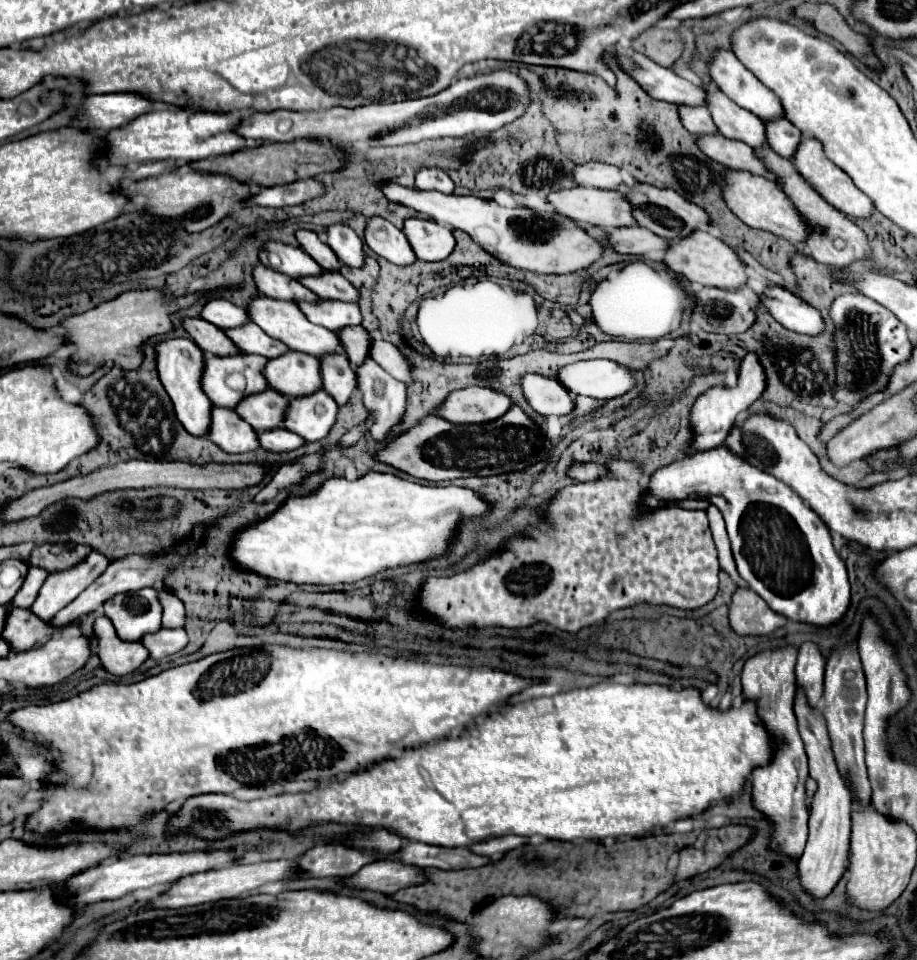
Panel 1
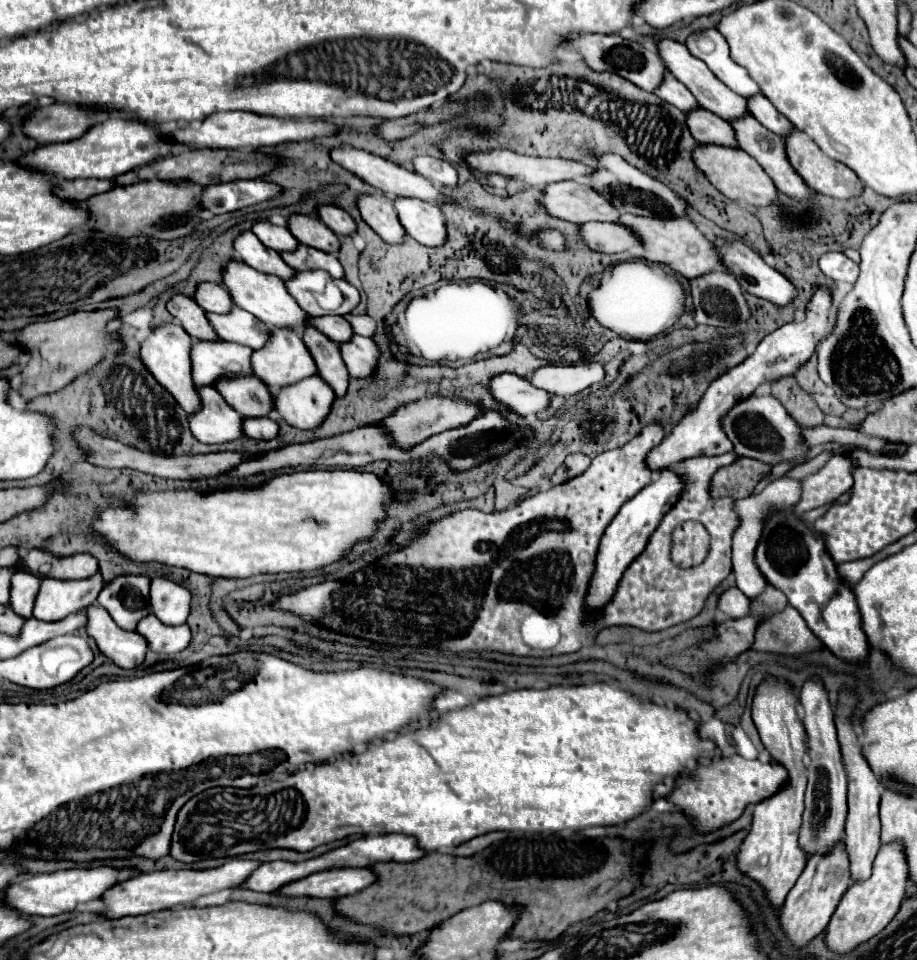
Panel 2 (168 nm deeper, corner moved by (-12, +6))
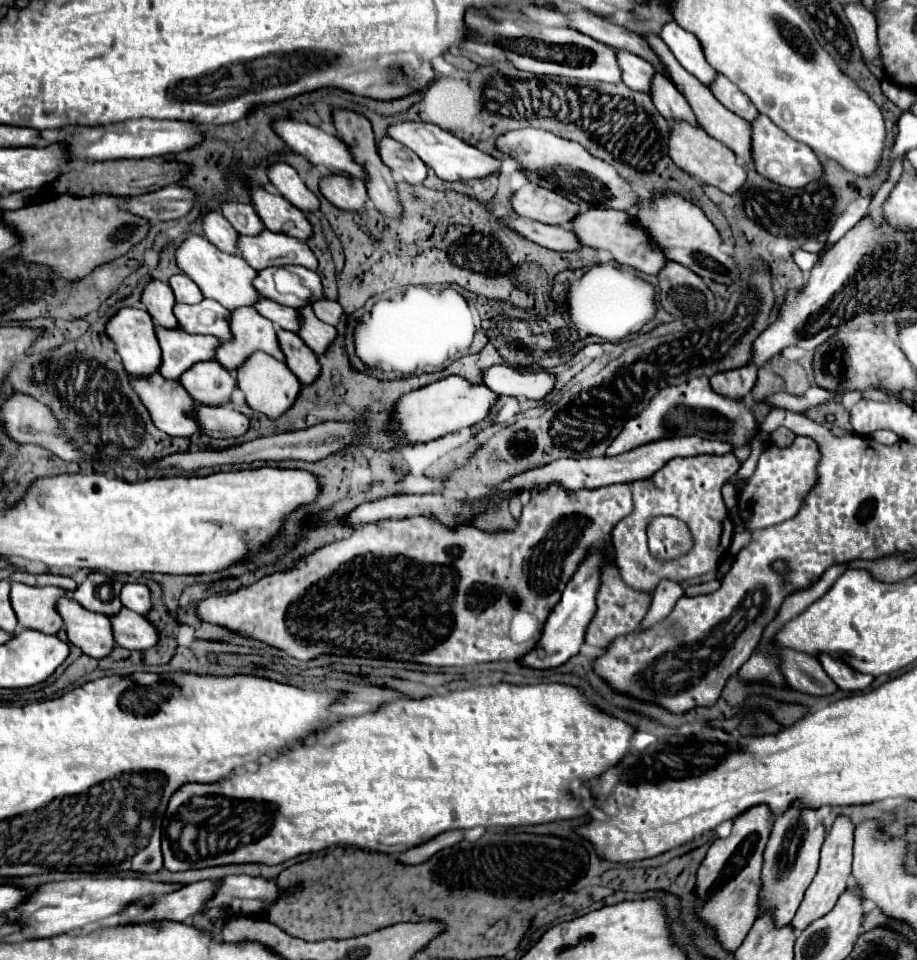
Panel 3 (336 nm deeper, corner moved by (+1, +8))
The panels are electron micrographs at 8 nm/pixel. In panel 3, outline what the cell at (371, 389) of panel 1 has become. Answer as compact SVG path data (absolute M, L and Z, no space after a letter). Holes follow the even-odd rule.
M305 306L303 310L299 310L303 314L303 326L299 330L299 336L303 338L303 342L315 352L315 354L325 354L331 344L335 342L337 338L337 328L335 326L329 326L325 322L321 322L319 318L315 318L311 306Z

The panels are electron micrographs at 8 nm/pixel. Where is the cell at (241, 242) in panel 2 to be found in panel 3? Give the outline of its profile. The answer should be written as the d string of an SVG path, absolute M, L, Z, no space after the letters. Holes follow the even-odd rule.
M211 212L203 218L205 238L215 244L221 252L239 256L239 234L237 230L223 218L221 212Z

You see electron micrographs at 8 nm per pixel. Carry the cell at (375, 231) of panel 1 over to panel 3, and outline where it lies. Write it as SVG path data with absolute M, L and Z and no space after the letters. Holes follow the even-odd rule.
M327 176L321 178L321 194L335 204L341 210L349 210L349 212L359 212L365 210L367 206L367 188L363 182L355 180L355 178L347 178L347 176Z

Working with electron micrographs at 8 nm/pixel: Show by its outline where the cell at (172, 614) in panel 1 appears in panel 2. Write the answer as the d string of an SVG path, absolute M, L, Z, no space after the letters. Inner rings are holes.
M152 578L148 602L164 624L184 624L190 614L190 592L166 578Z

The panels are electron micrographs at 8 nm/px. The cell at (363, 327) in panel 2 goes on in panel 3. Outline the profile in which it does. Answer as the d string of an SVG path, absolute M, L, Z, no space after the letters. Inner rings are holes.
M319 300L319 302L313 302L313 312L319 320L331 324L331 326L337 326L341 316L343 316L343 308L339 302L331 302L331 300Z

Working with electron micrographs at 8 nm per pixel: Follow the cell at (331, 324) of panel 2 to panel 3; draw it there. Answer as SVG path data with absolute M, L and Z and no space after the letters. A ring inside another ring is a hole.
M263 298L261 306L255 306L255 310L259 310L259 314L269 318L273 324L277 324L283 330L299 332L299 328L301 328L301 314L295 308L287 308L287 306L281 306L277 302Z

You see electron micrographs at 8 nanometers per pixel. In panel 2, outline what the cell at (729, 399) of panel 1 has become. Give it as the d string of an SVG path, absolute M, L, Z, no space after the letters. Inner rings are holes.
M828 286L816 288L816 292L812 294L812 298L806 306L806 318L802 322L784 324L782 328L768 334L758 344L754 354L750 354L742 364L738 364L738 368L732 368L728 374L714 380L710 384L710 388L706 390L704 398L692 410L688 410L684 420L680 420L680 424L676 424L676 428L672 428L672 432L660 442L660 446L656 446L648 454L646 466L650 470L664 470L664 468L670 468L670 466L686 460L686 458L716 456L716 454L730 452L732 442L722 432L720 418L732 408L732 404L752 396L752 392L764 380L770 382L770 380L778 380L782 376L790 376L796 372L796 368L800 368L800 364L804 364L804 360L810 360L816 350L816 344L820 344L822 338L828 336L828 332L832 332L832 326L834 326L832 306L834 306L832 290Z

